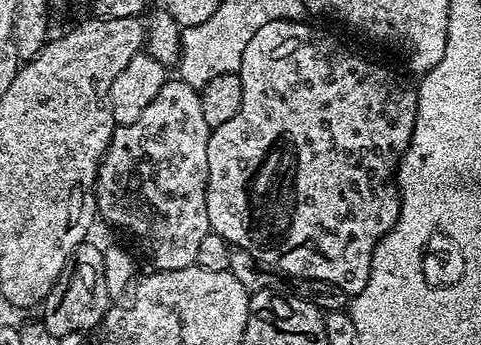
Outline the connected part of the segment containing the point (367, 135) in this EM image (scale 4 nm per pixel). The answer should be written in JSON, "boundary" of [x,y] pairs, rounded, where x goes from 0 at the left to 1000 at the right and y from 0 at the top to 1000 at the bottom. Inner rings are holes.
{"boundary":[[[628,58],[551,67],[551,78],[543,78],[543,90],[526,101],[526,113],[518,113],[518,136],[509,136],[509,159],[501,159],[501,194],[495,206],[501,229],[501,322],[493,322],[493,333],[484,333],[476,357],[459,357],[459,368],[441,374],[435,403],[435,646],[439,672],[468,690],[474,710],[518,728],[518,739],[557,783],[574,780],[605,803],[632,803],[638,814],[674,814],[680,826],[699,826],[719,855],[736,855],[751,843],[751,832],[759,832],[759,820],[767,820],[782,704],[821,655],[830,632],[825,504],[830,464],[850,426],[867,345],[867,267],[857,249],[852,258],[842,238],[827,235],[800,191],[778,188],[775,180],[744,165],[701,110],[630,70]]]}

